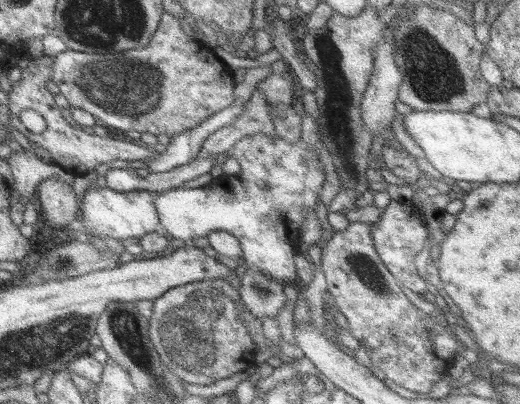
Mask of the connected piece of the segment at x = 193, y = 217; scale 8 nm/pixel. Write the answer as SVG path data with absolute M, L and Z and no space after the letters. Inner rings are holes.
M256 134L241 139L229 151L229 155L240 164L240 171L235 176L222 175L205 186L184 189L177 188L155 194L155 211L159 213L159 223L165 234L190 243L195 238L206 237L215 231L225 231L237 237L242 249L247 269L263 272L283 287L287 284L299 289L301 282L297 275L294 252L299 251L299 236L307 212L315 212L317 201L321 200L321 186L324 174L318 161L318 146L309 149L301 139L289 144L281 139L269 138Z

